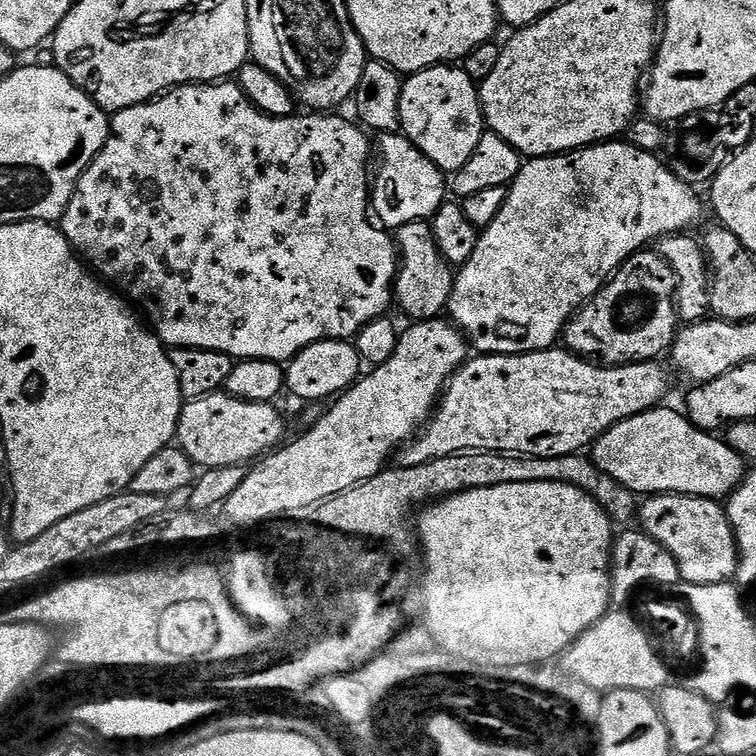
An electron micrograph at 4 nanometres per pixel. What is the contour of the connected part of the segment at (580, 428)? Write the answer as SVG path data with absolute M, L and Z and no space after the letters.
M560 346L546 352L524 352L520 356L473 355L445 384L426 431L403 449L403 467L413 468L465 452L502 452L514 456L579 453L595 444L602 433L618 422L649 412L663 401L660 399L668 392L668 376L658 365L656 362L620 362L615 366L601 366Z

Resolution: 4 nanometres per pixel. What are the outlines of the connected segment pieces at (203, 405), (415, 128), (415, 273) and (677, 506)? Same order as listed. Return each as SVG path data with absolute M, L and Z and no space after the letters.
M223 391L206 398L189 400L181 407L180 421L176 427L178 447L190 457L193 465L204 470L259 461L285 439L284 416L276 406L272 402L259 404L240 400Z
M452 62L436 64L421 72L411 73L400 85L400 126L410 143L422 150L422 154L426 154L426 158L430 158L430 162L434 162L434 166L438 166L441 172L456 172L462 166L466 166L466 162L470 162L474 146L478 146L486 131L477 81L472 80L462 66Z
M427 221L407 223L395 231L394 239L399 252L396 281L393 284L393 295L397 307L408 316L407 319L420 323L437 319L446 309L448 300L452 296L455 284L455 271L448 260L442 255L434 242L432 227Z
M652 494L648 500L639 505L638 524L643 531L648 532L670 554L674 554L674 562L678 562L681 581L690 584L726 584L736 575L736 568L740 565L740 552L736 548L736 535L732 523L723 503L706 496L677 496L675 494Z

